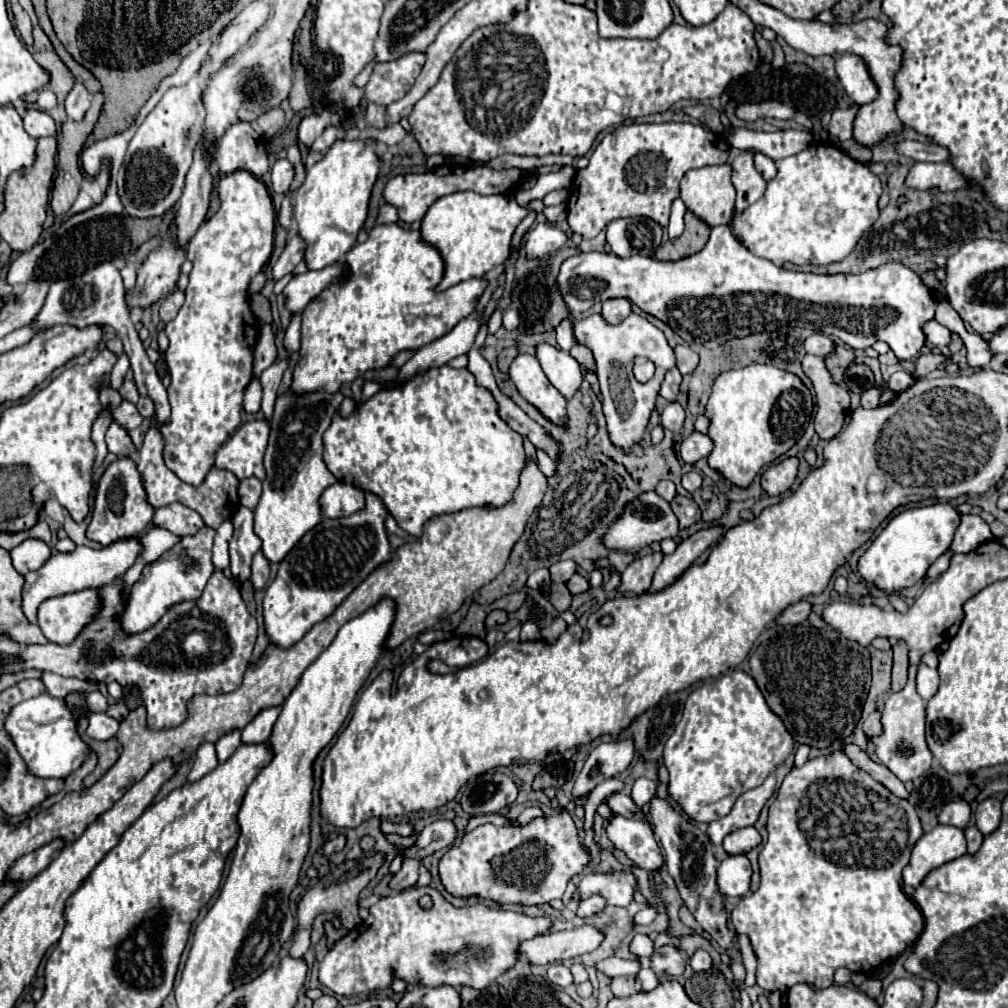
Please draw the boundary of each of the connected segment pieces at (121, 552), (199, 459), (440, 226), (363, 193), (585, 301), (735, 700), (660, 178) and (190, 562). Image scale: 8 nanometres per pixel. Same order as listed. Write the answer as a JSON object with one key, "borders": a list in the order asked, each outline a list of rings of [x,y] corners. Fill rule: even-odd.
{"borders":[[[[130,538],[130,540],[118,540],[106,548],[100,548],[100,550],[76,546],[76,550],[70,554],[58,552],[42,568],[24,574],[26,582],[22,588],[22,612],[24,612],[26,620],[30,624],[36,622],[36,610],[46,598],[64,596],[70,592],[86,590],[86,588],[98,588],[98,586],[108,584],[114,578],[122,576],[130,568],[130,564],[134,564],[140,550],[142,550],[142,546],[138,544],[138,538]]],[[[246,170],[226,174],[218,182],[220,210],[198,228],[190,238],[186,250],[188,260],[194,264],[190,272],[190,284],[186,288],[186,302],[178,316],[166,324],[166,336],[170,346],[166,350],[168,374],[172,384],[168,388],[168,398],[172,406],[170,422],[160,428],[164,436],[164,460],[166,466],[188,484],[202,484],[206,472],[214,466],[210,452],[216,452],[240,426],[242,396],[252,380],[252,348],[256,346],[260,326],[250,312],[246,288],[250,280],[264,268],[272,254],[276,212],[272,198],[258,178]]],[[[466,190],[436,200],[422,218],[422,238],[440,250],[446,264],[438,290],[446,290],[470,278],[482,278],[494,266],[504,264],[510,254],[512,236],[526,214],[528,210],[522,208],[512,194],[482,196]]],[[[336,140],[326,156],[306,172],[306,180],[294,196],[292,218],[298,224],[298,236],[306,242],[304,262],[308,270],[322,270],[330,264],[340,262],[342,256],[346,256],[346,252],[356,244],[356,236],[366,220],[370,190],[376,182],[380,168],[380,158],[374,154],[374,148],[376,144],[370,140]]],[[[714,226],[708,244],[694,256],[682,258],[678,262],[660,262],[650,256],[630,256],[618,258],[614,254],[584,252],[562,262],[556,278],[558,290],[566,308],[570,310],[570,324],[574,318],[596,302],[604,302],[610,296],[626,296],[630,302],[638,304],[644,312],[666,322],[678,336],[686,342],[690,338],[700,340],[706,348],[718,348],[726,340],[748,336],[754,332],[774,332],[786,324],[812,328],[828,336],[838,336],[850,348],[868,348],[876,340],[890,346],[898,360],[914,360],[924,346],[922,324],[934,318],[936,300],[932,292],[920,282],[920,276],[900,262],[884,262],[878,268],[864,272],[862,276],[818,276],[810,272],[792,272],[774,266],[770,260],[754,256],[744,248],[730,232],[730,226]]],[[[732,670],[712,682],[702,684],[690,694],[682,720],[664,744],[664,766],[670,770],[670,798],[676,800],[696,822],[708,824],[718,820],[732,810],[740,794],[760,786],[792,754],[792,748],[794,742],[790,740],[790,732],[786,732],[782,720],[778,720],[778,716],[774,716],[768,708],[754,678],[744,670]]],[[[686,122],[630,124],[606,134],[590,156],[590,164],[578,170],[568,196],[568,224],[584,240],[596,238],[616,218],[646,216],[668,226],[670,206],[678,198],[678,182],[692,168],[722,164],[730,146],[720,134]]],[[[204,526],[192,536],[180,536],[180,542],[166,550],[158,560],[146,564],[142,570],[140,580],[132,586],[128,606],[122,614],[122,628],[126,634],[144,632],[146,628],[154,626],[166,612],[166,608],[182,602],[182,600],[196,600],[206,586],[206,580],[212,576],[212,540],[214,530]]]]}

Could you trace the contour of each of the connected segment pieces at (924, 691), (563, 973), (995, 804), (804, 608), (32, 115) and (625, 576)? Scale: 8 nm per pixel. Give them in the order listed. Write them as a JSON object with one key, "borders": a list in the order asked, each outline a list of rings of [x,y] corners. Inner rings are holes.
{"borders":[[[[920,664],[916,684],[918,684],[918,694],[924,700],[930,700],[938,690],[938,672],[934,668],[928,668],[926,664]]],[[[552,964],[552,966],[548,968],[548,978],[550,978],[550,982],[554,982],[554,984],[558,984],[558,986],[562,986],[562,988],[572,984],[572,972],[570,972],[570,968],[564,966],[564,964]]],[[[986,798],[984,802],[978,804],[974,816],[976,816],[976,828],[982,832],[982,836],[988,836],[1000,824],[1000,800]]],[[[800,600],[792,606],[788,606],[786,610],[782,610],[782,614],[774,620],[774,626],[788,626],[788,624],[800,624],[808,618],[810,614],[810,604],[806,600]]],[[[28,110],[24,114],[24,128],[32,138],[44,138],[44,136],[56,136],[56,124],[54,120],[42,112],[42,110]]],[[[646,554],[636,558],[620,576],[618,592],[622,594],[644,594],[650,588],[652,576],[662,562],[664,554]]]]}

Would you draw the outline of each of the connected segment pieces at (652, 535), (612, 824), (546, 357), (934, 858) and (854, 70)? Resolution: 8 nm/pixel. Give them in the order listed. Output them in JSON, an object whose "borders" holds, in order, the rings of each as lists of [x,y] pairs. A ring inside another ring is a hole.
{"borders":[[[[644,492],[636,500],[632,500],[624,506],[622,514],[608,526],[608,530],[600,538],[600,542],[608,550],[638,554],[642,548],[646,548],[654,542],[662,542],[666,538],[676,538],[676,536],[678,536],[678,518],[670,510],[670,504],[664,498],[660,498],[656,492]]],[[[612,814],[606,824],[606,834],[618,850],[632,858],[632,864],[636,868],[644,872],[662,868],[664,856],[654,838],[648,818],[626,818],[620,814]]],[[[546,342],[536,346],[536,358],[552,386],[564,398],[572,398],[580,388],[580,364],[568,352]]],[[[938,824],[932,832],[924,834],[914,846],[910,864],[902,872],[902,880],[906,886],[918,888],[928,872],[964,854],[966,854],[964,830],[956,826]]],[[[842,54],[836,60],[836,74],[840,80],[840,86],[850,96],[850,100],[858,106],[868,104],[878,96],[878,88],[874,88],[874,82],[870,80],[870,74],[866,72],[866,64],[858,60],[858,56]]]]}

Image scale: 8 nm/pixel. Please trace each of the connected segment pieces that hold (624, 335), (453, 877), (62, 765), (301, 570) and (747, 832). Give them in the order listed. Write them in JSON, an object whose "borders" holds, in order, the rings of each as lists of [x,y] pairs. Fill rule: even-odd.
{"borders":[[[[634,312],[616,326],[608,324],[602,314],[590,314],[588,318],[574,324],[574,336],[580,344],[588,346],[596,358],[598,382],[604,396],[602,408],[606,414],[612,442],[618,444],[620,448],[630,448],[632,444],[638,444],[646,430],[648,418],[656,406],[656,398],[664,374],[670,368],[674,368],[674,352],[668,346],[666,336],[662,334],[662,330],[658,330],[654,324],[650,324],[646,318]],[[636,356],[646,356],[656,366],[656,372],[648,382],[638,382],[634,378],[632,362]]],[[[568,812],[554,814],[550,818],[536,818],[528,826],[512,822],[510,826],[498,828],[492,824],[478,826],[476,830],[462,836],[440,860],[440,878],[450,894],[456,896],[482,896],[496,902],[516,902],[516,904],[546,904],[554,898],[562,898],[568,880],[580,872],[590,862],[590,854],[578,842],[578,828],[574,826]]],[[[42,692],[34,698],[28,698],[20,704],[16,704],[4,722],[6,734],[16,744],[18,754],[22,756],[28,772],[38,778],[68,778],[72,772],[76,772],[90,754],[90,744],[82,740],[82,736],[76,730],[76,716],[66,706],[64,698],[56,698],[48,692]]],[[[368,492],[364,510],[338,520],[324,518],[300,538],[280,562],[276,578],[264,592],[264,630],[272,644],[280,648],[294,646],[314,624],[326,620],[378,564],[390,560],[392,550],[384,528],[386,514],[384,502]]],[[[746,826],[742,830],[736,830],[736,832],[728,834],[724,838],[724,844],[722,846],[724,846],[724,850],[728,854],[744,854],[744,852],[752,850],[754,846],[758,846],[760,840],[762,838],[760,838],[758,830],[754,826]]]]}

